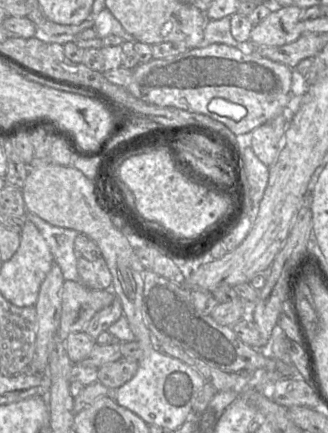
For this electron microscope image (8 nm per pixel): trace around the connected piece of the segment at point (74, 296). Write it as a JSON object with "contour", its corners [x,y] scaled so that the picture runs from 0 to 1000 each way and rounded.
{"contour":[[[198,647],[186,670],[189,721],[177,758],[177,778],[198,788],[210,771],[256,764],[265,746],[308,714],[332,707],[351,679],[332,670],[274,667],[247,651]]]}

